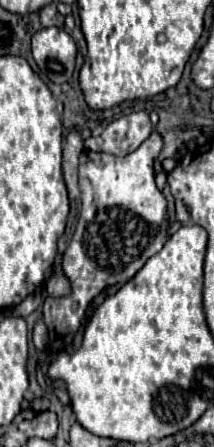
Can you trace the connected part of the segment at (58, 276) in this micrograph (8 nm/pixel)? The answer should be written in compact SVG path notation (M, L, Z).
M55 267L55 273L47 283L47 293L53 297L61 297L61 295L69 293L69 281L65 279L65 275L61 273L59 267Z

